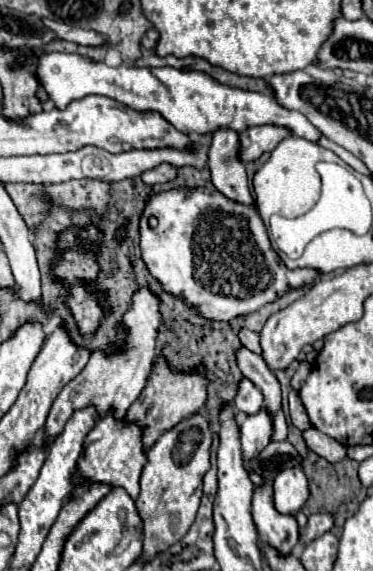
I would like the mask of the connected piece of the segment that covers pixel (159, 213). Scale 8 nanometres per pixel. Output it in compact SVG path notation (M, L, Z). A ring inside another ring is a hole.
M208 188L154 194L140 218L140 248L150 274L164 284L164 290L182 298L204 318L222 322L256 312L284 292L320 276L316 270L286 268L270 246L258 210L228 202L218 190ZM150 216L158 220L158 226L148 226Z

